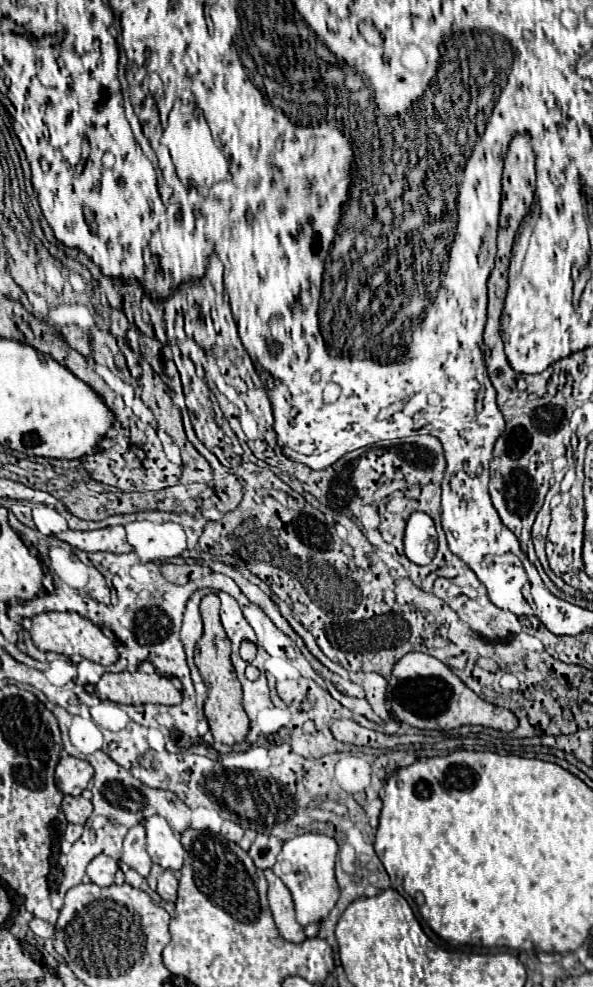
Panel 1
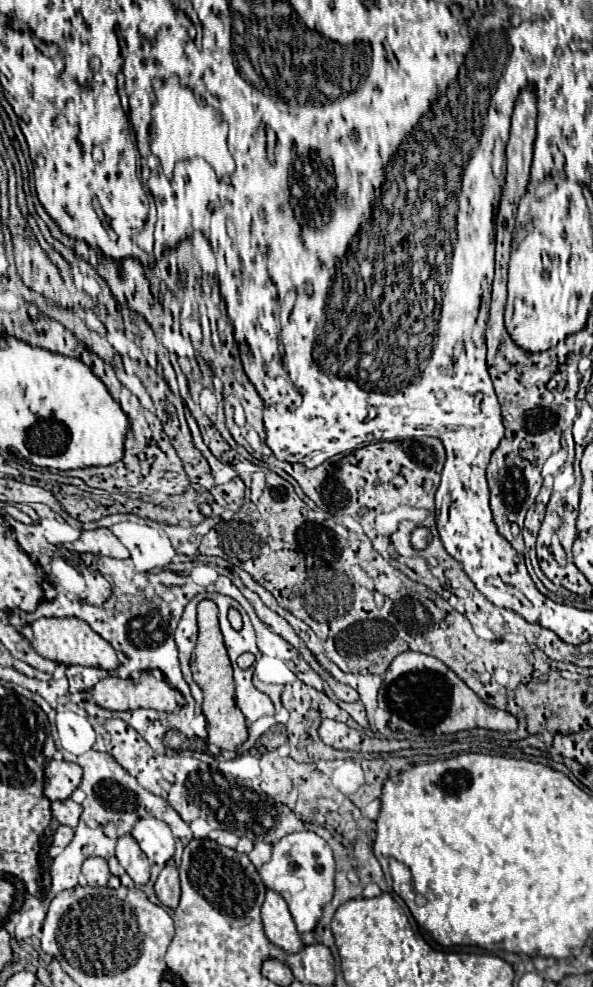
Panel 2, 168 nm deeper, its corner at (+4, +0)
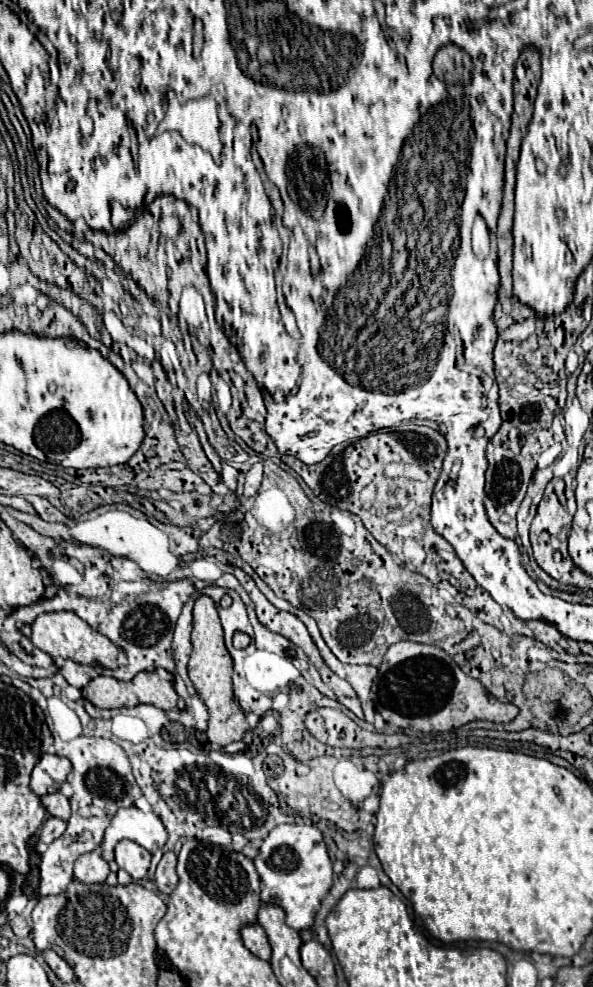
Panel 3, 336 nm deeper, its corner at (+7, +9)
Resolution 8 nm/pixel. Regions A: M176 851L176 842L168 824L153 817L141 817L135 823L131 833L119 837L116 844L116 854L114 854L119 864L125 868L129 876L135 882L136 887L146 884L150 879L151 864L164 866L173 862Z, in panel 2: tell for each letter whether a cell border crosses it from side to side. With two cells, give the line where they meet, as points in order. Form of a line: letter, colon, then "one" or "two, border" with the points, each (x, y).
A: two, border (131, 833), (130, 835), (138, 843), (143, 854), (151, 863)

